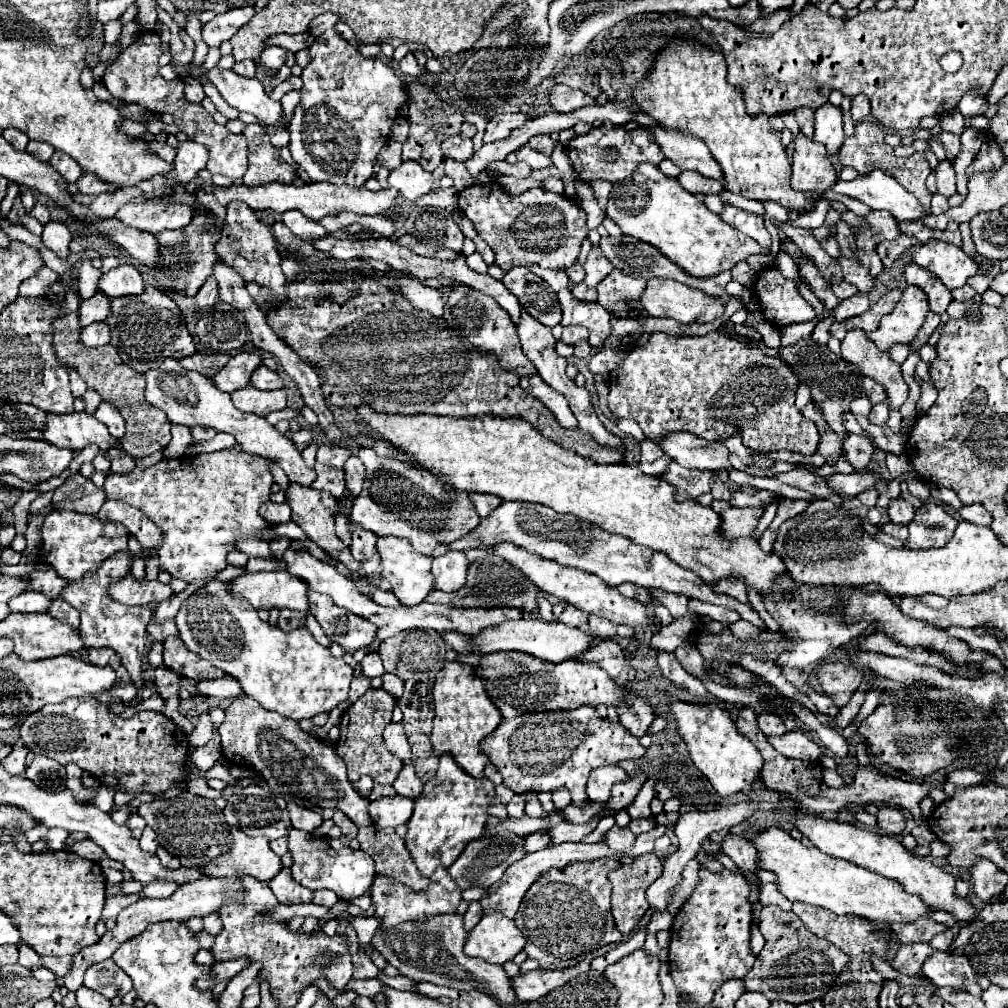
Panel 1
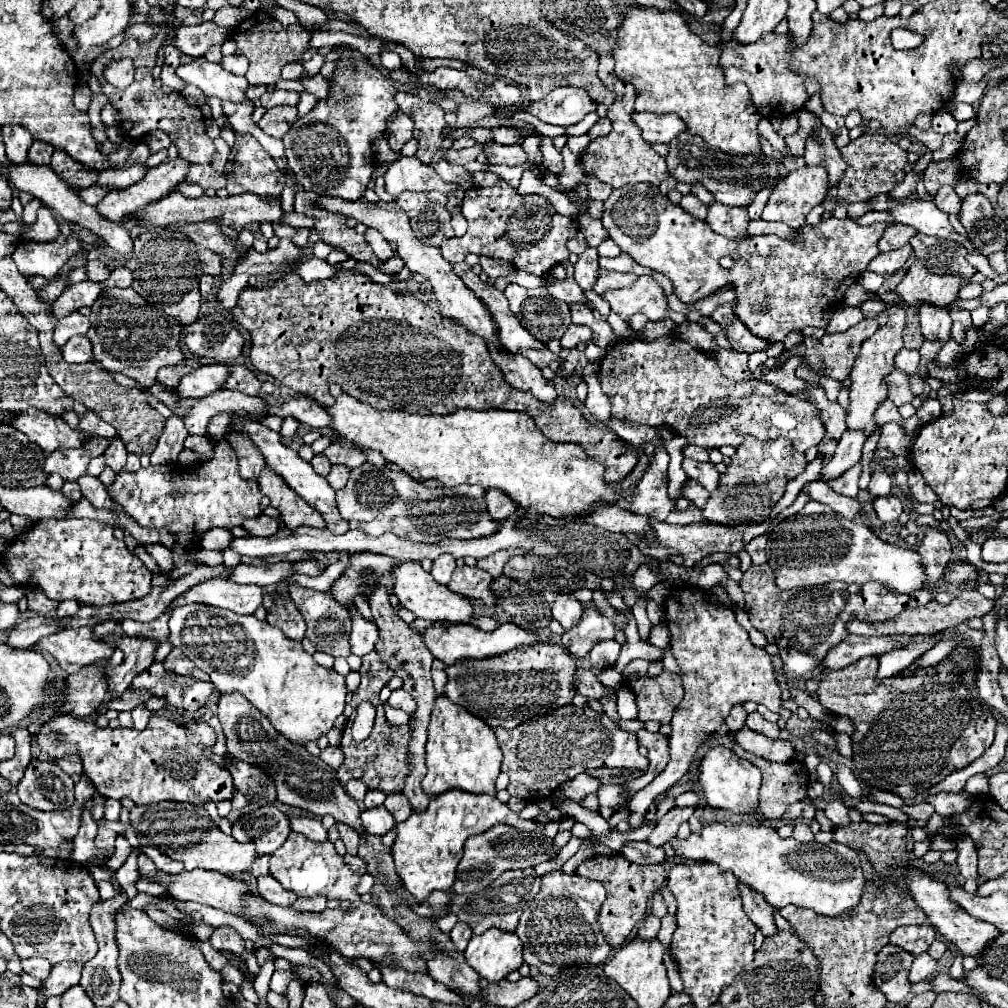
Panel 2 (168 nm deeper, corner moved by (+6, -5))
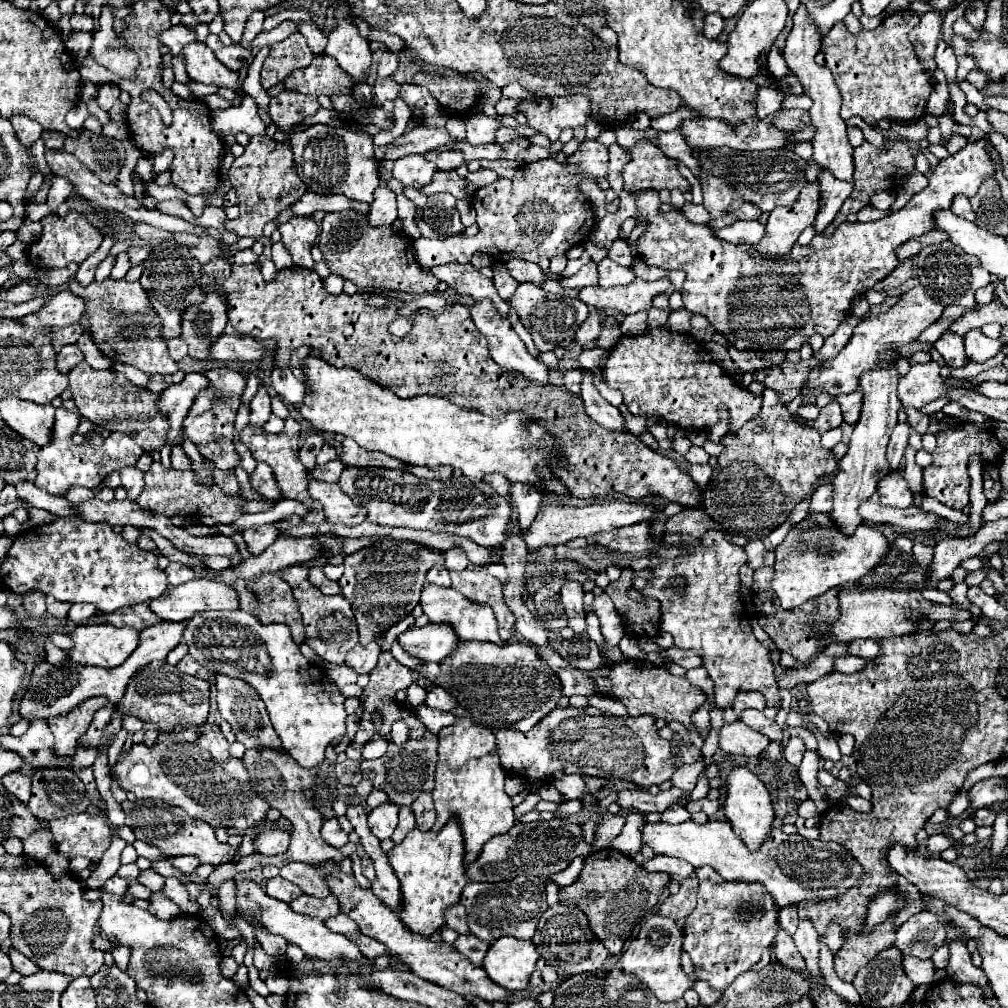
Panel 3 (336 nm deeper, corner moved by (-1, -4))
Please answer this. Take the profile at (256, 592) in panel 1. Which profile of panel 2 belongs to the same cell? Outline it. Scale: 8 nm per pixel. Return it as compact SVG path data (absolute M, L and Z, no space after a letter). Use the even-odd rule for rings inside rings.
M210 579L174 599L170 607L184 603L206 603L220 609L230 609L238 615L252 615L262 605L262 597L264 591L260 585L238 585L228 579Z

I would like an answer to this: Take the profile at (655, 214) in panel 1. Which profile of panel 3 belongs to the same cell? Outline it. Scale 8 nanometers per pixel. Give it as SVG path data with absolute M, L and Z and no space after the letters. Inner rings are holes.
M987 138L967 144L957 154L951 154L949 158L941 160L937 168L929 176L929 186L915 194L909 204L891 216L885 216L877 222L843 222L837 232L831 238L825 238L823 234L815 236L809 246L795 244L793 250L787 256L763 256L757 250L753 250L747 244L731 244L725 240L719 240L713 236L713 230L709 226L691 224L683 212L659 212L659 196L655 190L637 192L633 194L639 206L639 216L649 218L649 230L647 234L637 242L639 254L645 258L649 266L659 266L667 270L683 270L687 274L683 282L683 306L691 314L701 314L709 320L709 324L723 334L729 344L733 344L737 350L799 350L803 344L809 342L813 334L821 334L823 338L831 336L841 320L847 316L853 296L865 294L869 288L873 288L879 280L889 276L897 266L895 248L911 238L917 238L929 230L935 230L935 212L939 208L951 208L951 200L957 194L965 194L967 198L975 196L985 176L995 174L993 162L985 150Z

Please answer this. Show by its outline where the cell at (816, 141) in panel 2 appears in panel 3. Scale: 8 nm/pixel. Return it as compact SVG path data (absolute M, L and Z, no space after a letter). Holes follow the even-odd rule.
M821 170L819 184L821 184L821 208L819 208L819 214L817 214L815 224L813 224L817 234L821 234L835 220L843 202L847 200L847 196L853 190L851 184L847 184L843 180L837 180L827 170Z

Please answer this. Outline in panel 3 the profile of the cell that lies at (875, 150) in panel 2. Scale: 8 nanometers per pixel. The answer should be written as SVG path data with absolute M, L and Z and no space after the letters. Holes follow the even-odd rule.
M887 140L883 150L877 150L873 144L863 142L859 148L855 148L853 158L855 158L855 188L841 208L843 214L849 214L849 212L857 214L861 208L869 206L869 200L873 194L877 194L881 190L897 188L901 184L901 180L915 170L913 168L913 154L909 152L909 144L897 142L897 140Z

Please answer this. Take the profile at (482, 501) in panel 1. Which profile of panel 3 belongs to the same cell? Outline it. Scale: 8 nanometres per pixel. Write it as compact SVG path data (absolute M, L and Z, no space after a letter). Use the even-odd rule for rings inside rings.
M513 484L509 502L519 510L521 530L527 530L533 524L541 508L541 498L543 498L543 492L539 492L539 488L527 488L527 484Z

